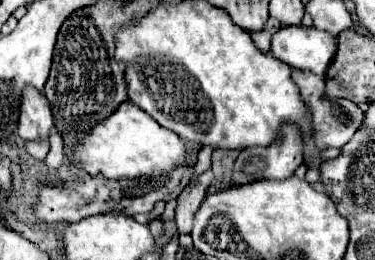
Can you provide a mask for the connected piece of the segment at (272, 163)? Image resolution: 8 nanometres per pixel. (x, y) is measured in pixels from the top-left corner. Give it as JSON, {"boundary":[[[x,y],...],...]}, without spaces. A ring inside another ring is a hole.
{"boundary":[[[283,126],[283,142],[239,152],[229,186],[241,186],[257,180],[285,180],[303,164],[301,134],[295,126]]]}

